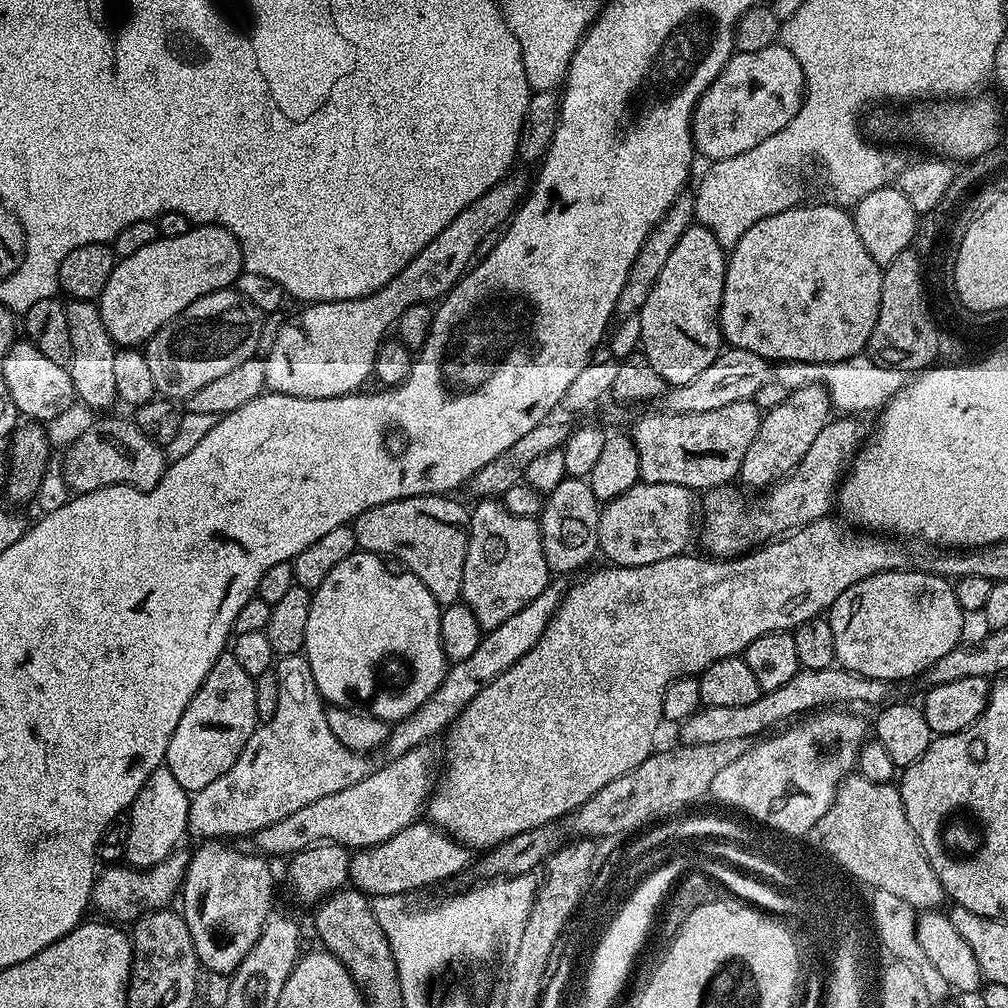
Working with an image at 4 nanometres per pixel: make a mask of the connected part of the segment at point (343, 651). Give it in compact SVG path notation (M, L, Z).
M358 550L354 554L350 554L350 558L344 559L339 566L334 566L334 570L330 570L326 582L322 582L322 586L318 586L312 592L310 619L306 622L306 642L302 655L310 662L314 682L318 686L320 695L324 697L329 705L351 706L353 709L367 712L370 716L377 716L385 722L395 722L405 720L410 714L414 714L418 710L418 706L422 706L422 702L429 700L434 694L434 690L438 690L438 686L444 680L444 673L448 671L450 662L444 656L444 647L440 637L442 606L436 601L434 594L430 594L430 590L426 590L426 586L422 586L420 579L413 576L411 572L407 570L391 572L384 564L387 563L381 557L374 555L373 552Z

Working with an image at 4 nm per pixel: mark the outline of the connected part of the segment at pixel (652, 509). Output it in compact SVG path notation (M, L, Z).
M645 484L630 486L626 494L607 501L600 509L598 522L599 551L604 552L605 561L618 568L650 566L650 562L662 562L662 558L683 556L692 544L692 531L698 528L698 496L693 489L673 484Z

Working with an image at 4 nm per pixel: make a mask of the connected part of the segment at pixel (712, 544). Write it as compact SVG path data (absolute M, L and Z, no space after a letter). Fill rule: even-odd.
M832 418L828 425L814 438L814 446L806 450L806 458L792 471L791 476L784 477L778 484L772 485L757 500L747 500L745 493L736 486L721 486L711 489L708 496L702 500L702 532L704 528L704 544L711 555L716 558L736 558L757 546L763 546L785 534L791 534L797 528L805 528L810 522L825 519L828 512L833 511L834 501L838 496L838 489L842 473L849 467L850 461L861 447L866 436L866 428L859 424L856 418Z

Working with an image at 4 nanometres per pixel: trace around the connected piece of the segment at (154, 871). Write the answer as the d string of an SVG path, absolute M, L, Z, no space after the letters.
M177 850L167 856L160 864L152 868L134 868L131 866L108 866L96 877L96 884L92 887L92 904L100 912L105 912L107 919L112 922L135 922L147 912L159 910L173 902L172 895L177 895L183 885L184 872L188 868L188 856Z

